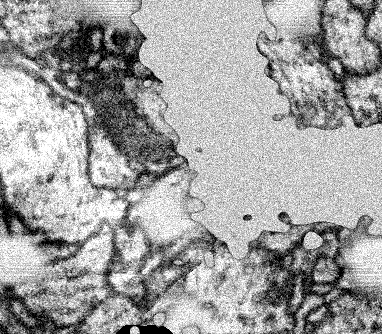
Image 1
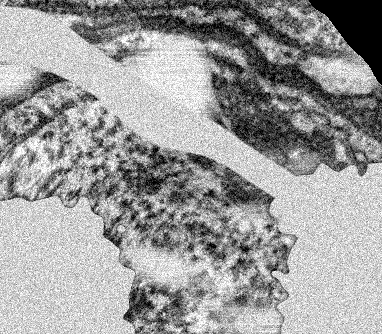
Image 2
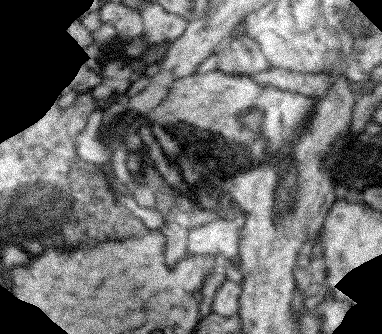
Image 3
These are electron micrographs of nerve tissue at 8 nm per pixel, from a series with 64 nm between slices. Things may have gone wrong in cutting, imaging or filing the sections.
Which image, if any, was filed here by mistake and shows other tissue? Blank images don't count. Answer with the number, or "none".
2

